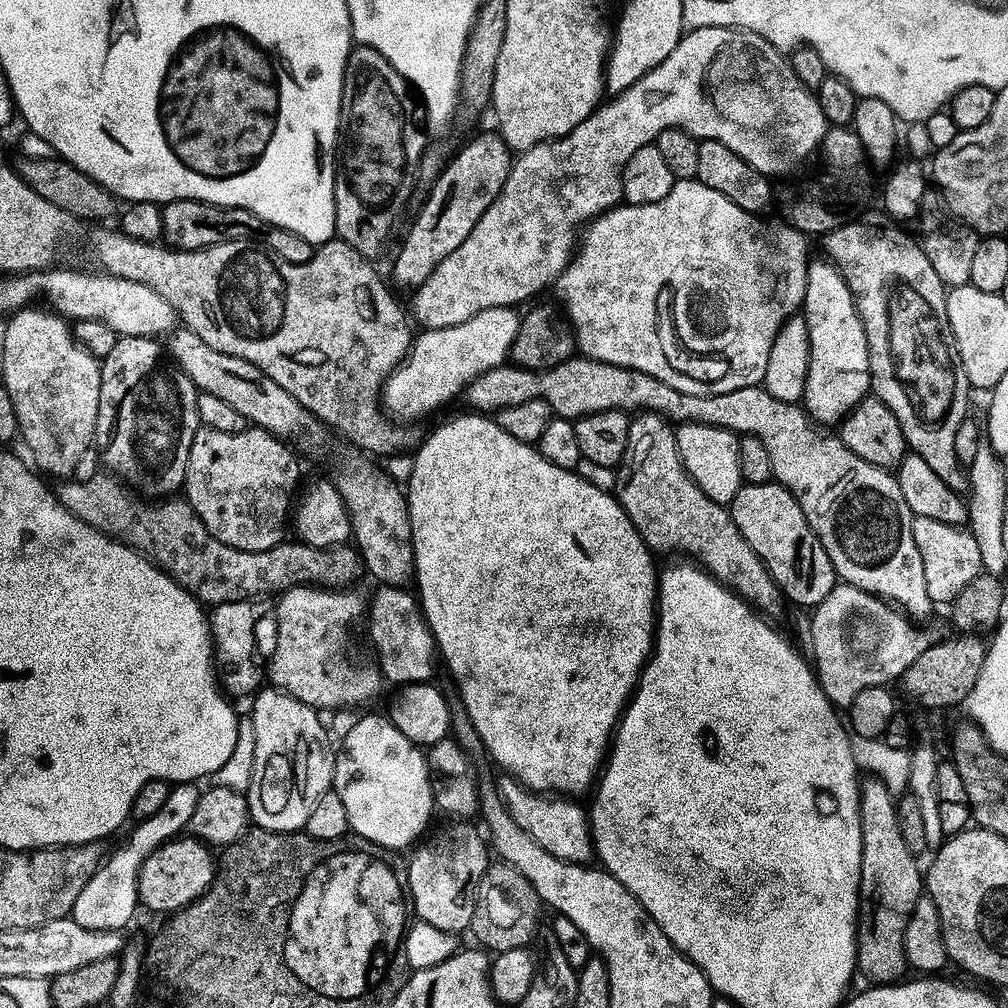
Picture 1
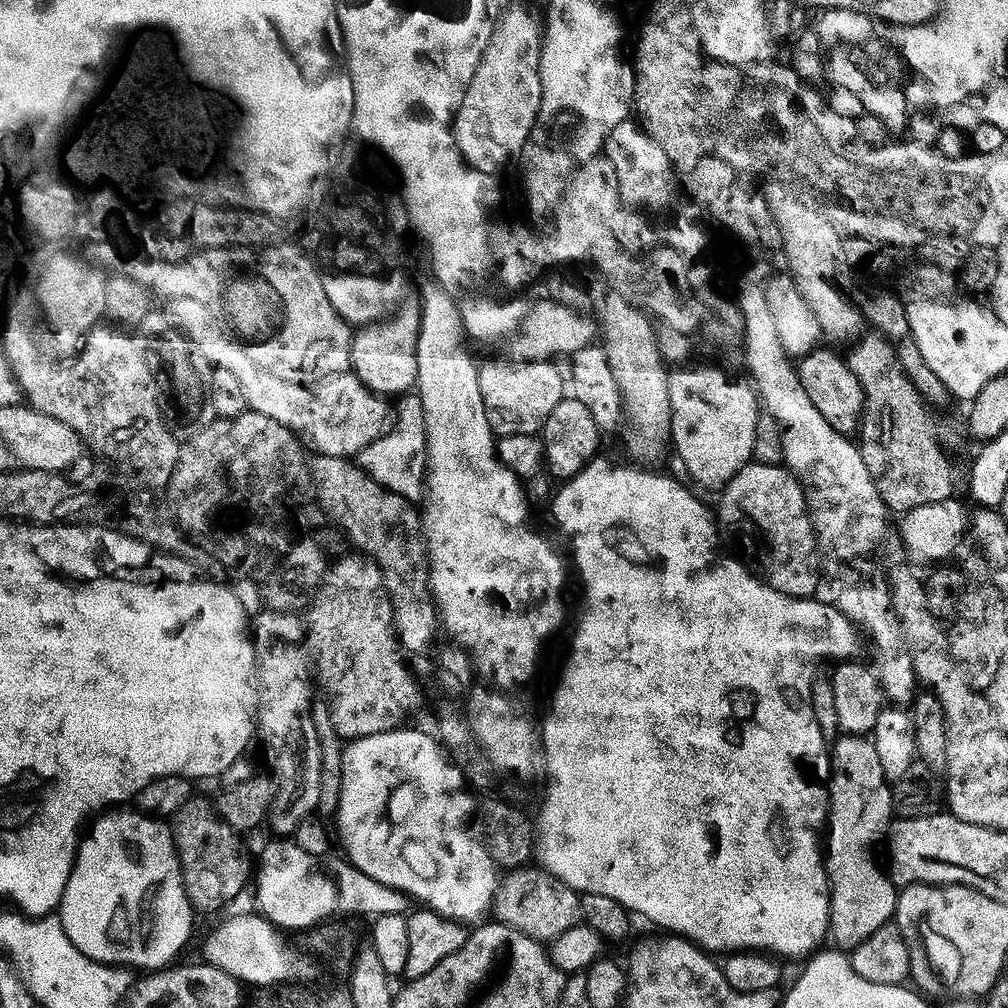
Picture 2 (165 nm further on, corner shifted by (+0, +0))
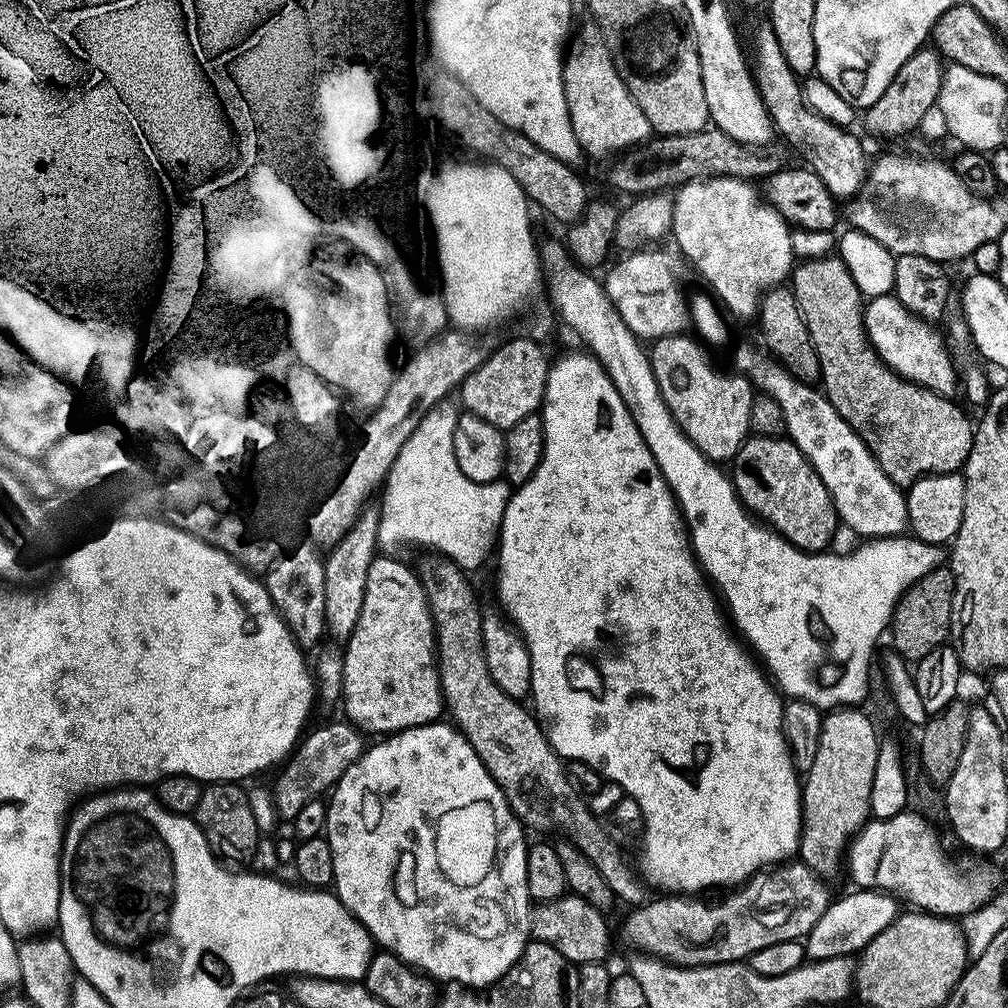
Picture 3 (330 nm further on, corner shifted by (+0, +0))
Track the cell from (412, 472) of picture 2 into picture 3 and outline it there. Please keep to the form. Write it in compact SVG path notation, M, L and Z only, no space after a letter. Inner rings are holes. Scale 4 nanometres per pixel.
M450 400L440 403L430 414L431 421L424 421L416 431L414 446L427 453L422 462L418 453L410 452L392 468L380 503L382 522L378 547L386 556L397 555L398 547L406 544L434 548L464 572L473 574L485 566L499 545L501 522L513 489L504 480L476 484L466 478L456 456L455 437L460 412L452 403ZM434 421L442 423L434 430L438 438L430 440Z

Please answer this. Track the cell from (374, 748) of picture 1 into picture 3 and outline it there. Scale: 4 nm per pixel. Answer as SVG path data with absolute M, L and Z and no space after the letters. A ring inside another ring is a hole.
M437 722L435 724L427 724L421 728L411 728L405 732L395 733L387 738L376 742L376 745L369 747L364 755L356 761L354 766L350 766L346 770L346 774L335 785L334 791L331 793L332 804L327 805L328 809L328 823L326 825L326 839L330 842L330 850L334 850L334 878L336 883L334 885L335 895L340 897L341 902L346 906L346 910L350 910L353 918L362 926L366 926L366 930L372 935L373 941L383 951L392 953L397 956L404 964L409 964L411 968L415 968L417 972L431 978L433 981L441 982L445 980L445 985L459 986L465 990L487 990L500 983L504 977L510 974L510 970L522 958L522 954L528 949L529 944L533 943L534 937L532 935L532 914L534 911L534 901L530 894L530 886L528 885L528 849L530 847L530 840L524 837L526 831L525 825L521 819L515 815L508 800L505 796L505 791L500 788L498 782L491 776L485 766L482 758L474 750L474 746L470 744L463 732L457 730L451 723Z

